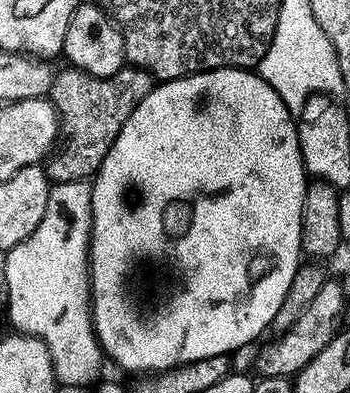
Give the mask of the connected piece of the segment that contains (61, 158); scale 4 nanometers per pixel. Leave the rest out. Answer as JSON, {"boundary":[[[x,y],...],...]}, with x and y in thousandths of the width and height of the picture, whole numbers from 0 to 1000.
{"boundary":[[[351,173],[317,198],[269,198],[237,178],[169,176],[137,242],[166,288],[171,349],[126,430],[146,461],[229,463],[266,455],[309,397],[343,326],[434,224],[431,191],[391,173]]]}

